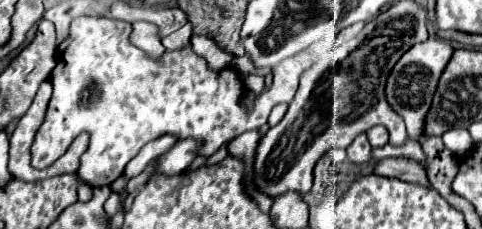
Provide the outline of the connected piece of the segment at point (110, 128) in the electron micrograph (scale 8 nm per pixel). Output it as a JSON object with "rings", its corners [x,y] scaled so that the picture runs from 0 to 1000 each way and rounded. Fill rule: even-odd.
{"rings":[[[162,74],[149,92],[137,214],[120,223],[133,275],[120,275],[108,310],[112,406],[95,520],[62,651],[66,729],[104,729],[141,659],[141,633],[170,572],[187,581],[187,633],[166,703],[162,764],[191,817],[241,790],[261,712],[307,616],[344,581],[369,590],[373,607],[407,598],[419,624],[415,677],[440,677],[461,624],[490,590],[552,546],[564,467],[602,450],[618,389],[622,328],[656,275],[647,223],[627,223],[593,258],[589,284],[577,284],[577,319],[564,319],[564,380],[535,415],[527,467],[515,476],[498,450],[506,389],[490,293],[440,319],[427,266],[398,214],[378,214],[373,231],[349,223],[332,266],[315,266],[295,214],[270,188],[270,135],[270,100],[237,83]]]}

